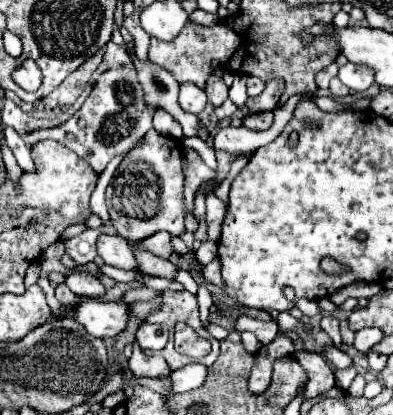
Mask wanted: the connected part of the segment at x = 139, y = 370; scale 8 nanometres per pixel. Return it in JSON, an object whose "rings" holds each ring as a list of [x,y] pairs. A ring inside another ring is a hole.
{"rings":[[[134,342],[134,352],[132,358],[128,360],[128,368],[134,376],[144,376],[144,378],[168,378],[172,374],[170,366],[164,362],[162,356],[146,356],[142,348]]]}

